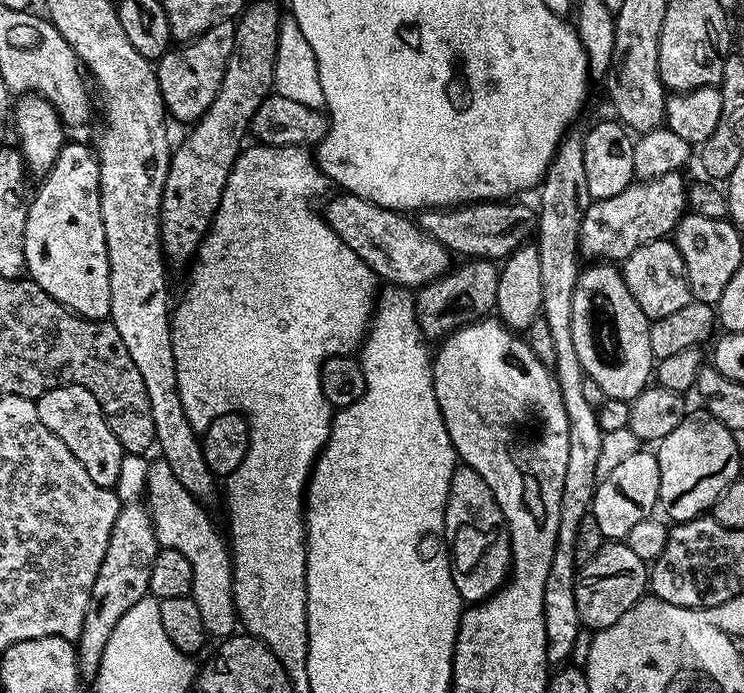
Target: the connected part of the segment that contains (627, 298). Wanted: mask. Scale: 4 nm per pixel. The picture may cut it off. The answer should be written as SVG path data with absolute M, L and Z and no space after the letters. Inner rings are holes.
M596 262L585 267L576 280L574 290L574 350L578 350L578 362L582 362L584 375L594 378L602 386L609 400L635 400L638 393L649 387L654 376L654 357L650 350L650 330L648 316L638 306L634 294L624 281L623 271L612 262Z

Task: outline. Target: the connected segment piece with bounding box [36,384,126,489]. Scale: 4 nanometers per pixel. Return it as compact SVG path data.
M64 384L60 388L50 390L42 394L36 401L38 418L42 418L42 426L50 430L86 466L90 478L98 482L98 486L115 489L116 483L120 480L120 475L124 472L124 460L126 453L124 447L118 442L118 438L112 433L112 428L108 425L108 417L105 416L98 398L90 390L82 386L70 386Z

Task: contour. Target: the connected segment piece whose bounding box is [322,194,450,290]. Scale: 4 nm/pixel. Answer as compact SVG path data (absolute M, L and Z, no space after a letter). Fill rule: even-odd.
M333 195L327 201L328 209L322 212L324 219L381 281L388 280L384 282L405 290L419 290L449 271L448 248L424 231L415 219L357 196L336 195L340 196Z

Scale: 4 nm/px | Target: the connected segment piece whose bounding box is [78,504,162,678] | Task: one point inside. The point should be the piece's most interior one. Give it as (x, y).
(124, 579)

